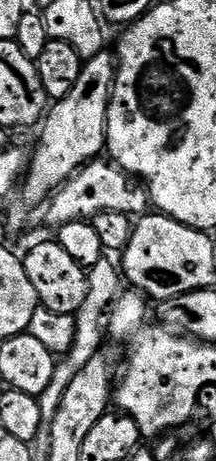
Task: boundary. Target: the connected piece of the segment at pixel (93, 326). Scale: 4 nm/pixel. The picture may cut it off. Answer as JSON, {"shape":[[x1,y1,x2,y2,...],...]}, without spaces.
{"shape":[[105,256,97,265,87,270,87,279,89,280,89,292,85,296,85,304,79,309,75,317,75,339,73,348,65,355,62,355,55,363,53,380,49,380,49,388,45,392,38,394,38,400,41,404,41,416,44,423,50,424,53,416,57,416,57,408,61,408,61,396,65,396,65,388,69,388,69,383,73,381,73,376,89,364,93,356,99,354,103,349,103,341,108,341,109,331,107,328,107,316,111,305,121,293,121,270,118,265,110,262,110,257]]}

